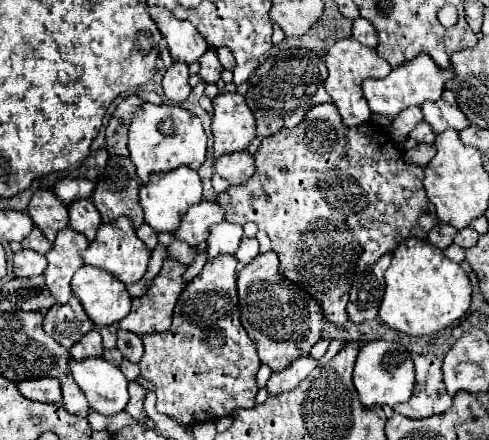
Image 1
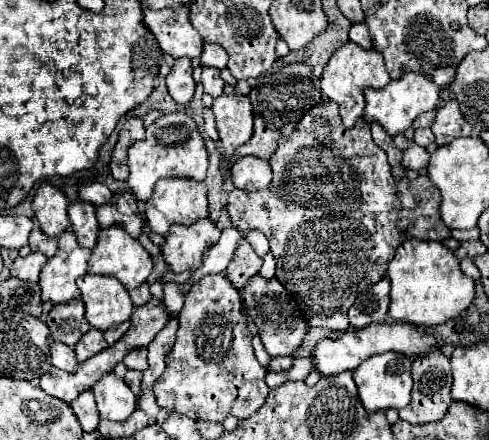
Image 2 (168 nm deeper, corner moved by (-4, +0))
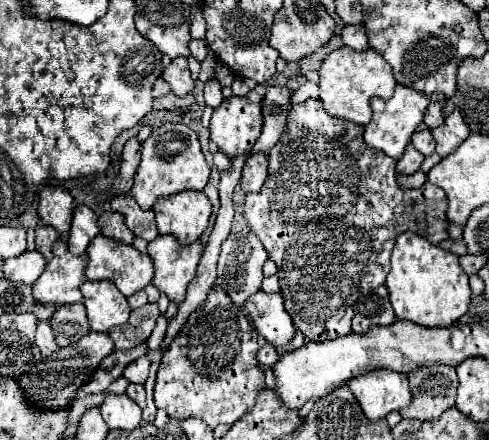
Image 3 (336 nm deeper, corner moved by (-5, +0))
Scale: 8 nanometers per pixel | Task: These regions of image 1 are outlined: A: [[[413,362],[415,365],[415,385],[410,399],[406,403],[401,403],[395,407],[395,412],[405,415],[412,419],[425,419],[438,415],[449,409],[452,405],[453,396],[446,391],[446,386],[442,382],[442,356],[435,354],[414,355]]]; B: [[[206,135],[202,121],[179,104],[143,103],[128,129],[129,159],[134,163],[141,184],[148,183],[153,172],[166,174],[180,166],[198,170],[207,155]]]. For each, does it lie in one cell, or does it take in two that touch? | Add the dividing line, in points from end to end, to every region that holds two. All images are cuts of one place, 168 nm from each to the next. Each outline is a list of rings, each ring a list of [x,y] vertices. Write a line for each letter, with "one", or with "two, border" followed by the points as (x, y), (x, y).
A: one
B: one

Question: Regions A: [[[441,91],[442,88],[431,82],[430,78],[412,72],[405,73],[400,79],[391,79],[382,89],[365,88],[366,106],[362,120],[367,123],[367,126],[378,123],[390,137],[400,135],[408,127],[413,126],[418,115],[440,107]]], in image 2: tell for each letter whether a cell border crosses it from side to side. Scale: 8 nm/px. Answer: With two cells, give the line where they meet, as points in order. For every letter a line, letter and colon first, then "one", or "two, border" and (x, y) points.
A: one

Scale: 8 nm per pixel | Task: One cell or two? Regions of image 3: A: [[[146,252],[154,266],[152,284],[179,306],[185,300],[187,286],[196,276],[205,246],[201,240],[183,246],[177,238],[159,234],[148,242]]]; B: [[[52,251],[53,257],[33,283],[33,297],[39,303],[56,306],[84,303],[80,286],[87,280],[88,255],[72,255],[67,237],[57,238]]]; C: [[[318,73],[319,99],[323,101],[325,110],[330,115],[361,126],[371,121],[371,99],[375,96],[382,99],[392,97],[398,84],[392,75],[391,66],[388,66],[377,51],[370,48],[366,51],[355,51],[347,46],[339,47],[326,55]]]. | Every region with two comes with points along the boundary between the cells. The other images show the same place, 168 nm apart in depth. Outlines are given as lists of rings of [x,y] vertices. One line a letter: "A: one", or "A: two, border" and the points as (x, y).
A: one
B: one
C: one

